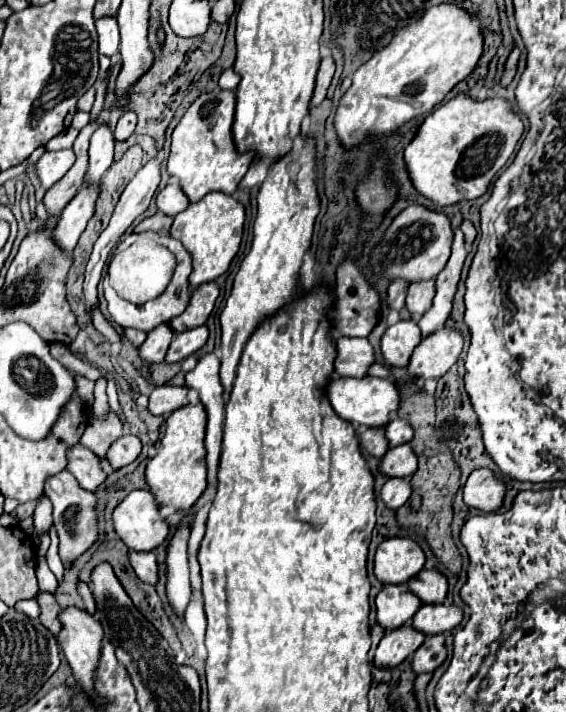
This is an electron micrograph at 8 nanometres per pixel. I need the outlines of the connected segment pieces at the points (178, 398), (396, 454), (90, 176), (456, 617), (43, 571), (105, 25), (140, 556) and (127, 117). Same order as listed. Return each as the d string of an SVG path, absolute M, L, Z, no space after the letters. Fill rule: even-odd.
M161 385L155 387L149 395L149 411L151 415L169 415L171 411L187 405L187 387L175 387L175 385Z
M407 443L389 449L379 463L379 473L385 477L411 477L415 469L415 453Z
M101 125L95 135L91 137L89 145L89 167L85 173L83 185L97 185L103 177L103 173L111 167L113 163L113 133L109 131L107 125Z
M421 605L411 625L423 635L441 635L455 629L463 619L463 611L453 605Z
M45 556L36 558L36 577L38 580L39 591L53 594L57 588L57 579L49 569Z
M115 17L97 19L97 33L99 33L99 53L107 57L119 53L119 25Z
M129 549L129 561L131 567L135 571L135 575L143 581L143 583L155 583L157 581L157 559L153 551L135 551Z
M133 109L125 111L119 121L117 121L117 129L115 129L115 139L117 141L125 141L131 137L131 133L135 131L135 123L137 123L137 113Z

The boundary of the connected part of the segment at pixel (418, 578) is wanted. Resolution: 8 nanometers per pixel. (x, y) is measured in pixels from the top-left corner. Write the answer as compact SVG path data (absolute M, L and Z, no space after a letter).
M423 569L407 581L411 593L415 593L421 603L443 603L447 595L447 579L437 569Z

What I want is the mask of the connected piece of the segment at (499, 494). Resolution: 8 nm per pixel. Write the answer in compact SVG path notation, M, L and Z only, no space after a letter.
M475 469L463 485L463 501L469 507L491 513L501 507L505 495L503 481L491 469Z

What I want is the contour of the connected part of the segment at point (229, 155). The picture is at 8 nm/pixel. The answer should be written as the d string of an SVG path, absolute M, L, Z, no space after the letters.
M217 89L211 93L203 93L191 103L191 107L185 111L179 125L173 131L171 153L167 159L167 173L179 179L181 189L191 203L197 203L211 191L231 195L253 161L253 153L239 155L235 149L231 135L233 113L235 113L235 91Z

